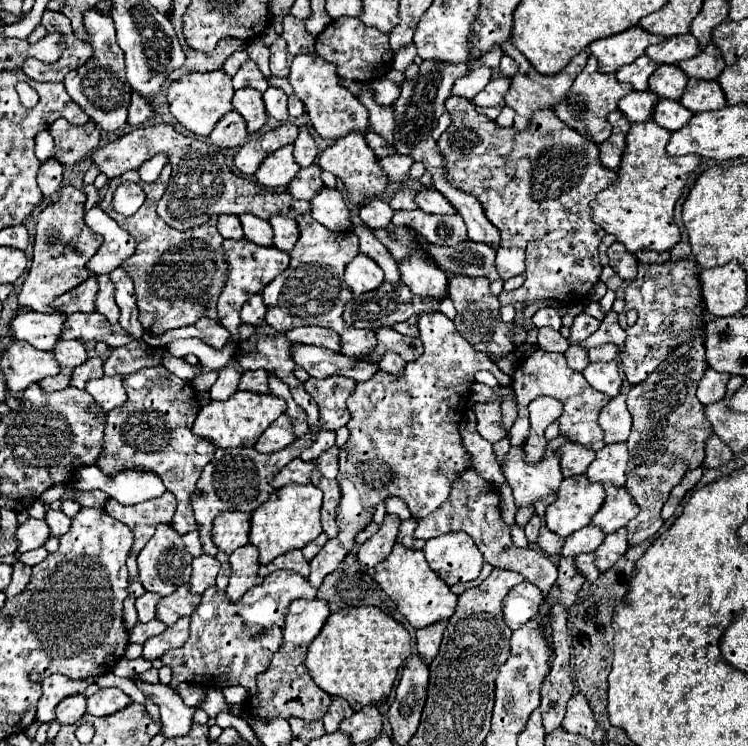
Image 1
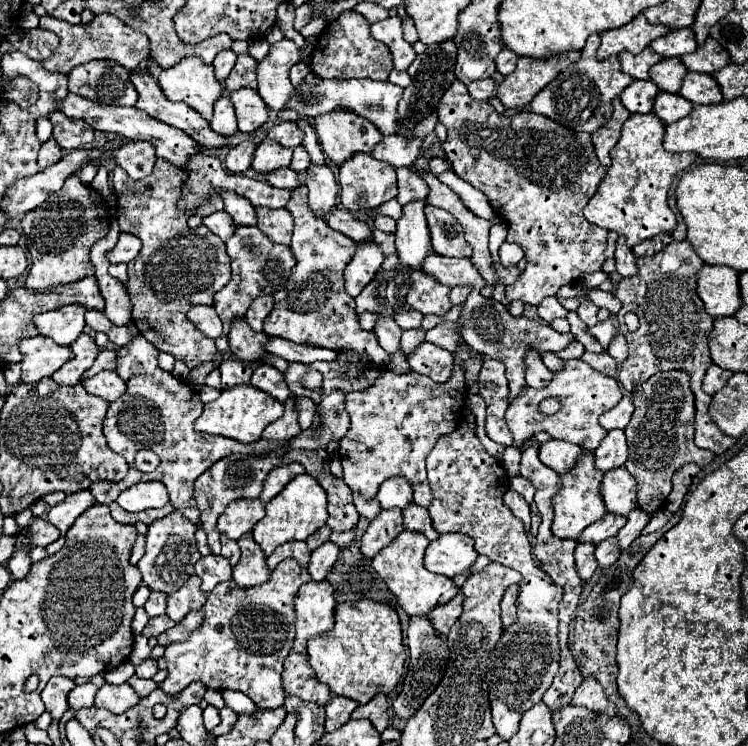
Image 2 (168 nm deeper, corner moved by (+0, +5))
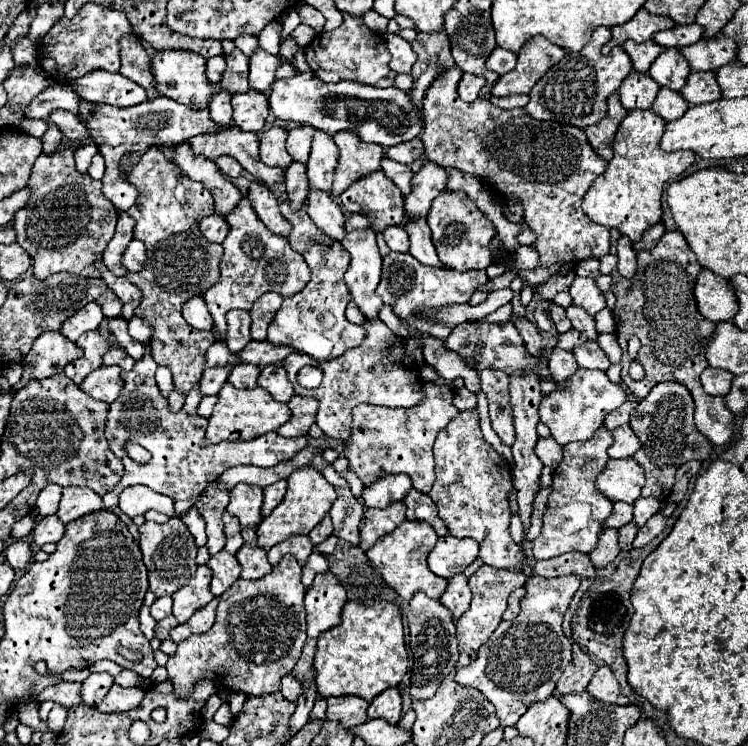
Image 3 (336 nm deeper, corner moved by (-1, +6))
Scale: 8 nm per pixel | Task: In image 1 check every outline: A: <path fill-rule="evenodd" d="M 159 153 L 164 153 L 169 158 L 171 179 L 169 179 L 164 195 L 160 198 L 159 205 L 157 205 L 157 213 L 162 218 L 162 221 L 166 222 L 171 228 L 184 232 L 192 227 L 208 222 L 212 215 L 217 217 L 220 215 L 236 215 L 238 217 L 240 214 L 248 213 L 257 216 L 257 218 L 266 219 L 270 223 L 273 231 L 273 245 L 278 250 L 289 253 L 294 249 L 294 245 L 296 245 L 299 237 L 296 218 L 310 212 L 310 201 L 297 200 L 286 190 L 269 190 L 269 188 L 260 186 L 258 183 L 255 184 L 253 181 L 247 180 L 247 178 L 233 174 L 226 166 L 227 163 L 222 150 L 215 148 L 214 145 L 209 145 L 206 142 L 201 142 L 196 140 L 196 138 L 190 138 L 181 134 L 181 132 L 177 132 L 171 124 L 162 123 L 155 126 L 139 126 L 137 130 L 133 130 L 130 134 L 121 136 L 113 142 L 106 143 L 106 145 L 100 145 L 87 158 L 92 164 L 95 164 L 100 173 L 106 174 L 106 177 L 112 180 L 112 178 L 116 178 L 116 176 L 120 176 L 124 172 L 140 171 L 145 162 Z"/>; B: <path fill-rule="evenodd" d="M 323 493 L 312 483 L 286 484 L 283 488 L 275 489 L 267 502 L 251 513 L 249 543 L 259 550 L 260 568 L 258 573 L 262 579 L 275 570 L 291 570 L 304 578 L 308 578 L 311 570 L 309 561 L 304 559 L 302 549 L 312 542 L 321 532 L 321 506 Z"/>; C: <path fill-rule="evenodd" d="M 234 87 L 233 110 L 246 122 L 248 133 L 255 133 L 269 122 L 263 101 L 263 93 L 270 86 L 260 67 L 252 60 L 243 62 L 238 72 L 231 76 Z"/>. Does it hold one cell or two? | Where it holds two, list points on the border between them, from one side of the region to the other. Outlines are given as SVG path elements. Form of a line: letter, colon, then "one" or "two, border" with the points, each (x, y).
A: two, border (295, 219), (284, 215), (272, 215), (268, 220)
B: two, border (300, 549), (295, 548), (285, 551), (269, 562), (260, 565)
C: two, border (235, 91), (240, 87), (251, 87), (258, 89), (262, 93)

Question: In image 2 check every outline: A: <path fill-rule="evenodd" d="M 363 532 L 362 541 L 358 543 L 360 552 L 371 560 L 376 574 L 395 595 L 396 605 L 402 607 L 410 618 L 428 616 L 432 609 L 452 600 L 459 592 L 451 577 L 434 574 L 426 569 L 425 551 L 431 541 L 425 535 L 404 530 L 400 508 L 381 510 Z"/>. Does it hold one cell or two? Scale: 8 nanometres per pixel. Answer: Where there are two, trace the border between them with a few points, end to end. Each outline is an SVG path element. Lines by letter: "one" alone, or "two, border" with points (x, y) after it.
A: two, border (403, 530), (386, 545), (370, 559)

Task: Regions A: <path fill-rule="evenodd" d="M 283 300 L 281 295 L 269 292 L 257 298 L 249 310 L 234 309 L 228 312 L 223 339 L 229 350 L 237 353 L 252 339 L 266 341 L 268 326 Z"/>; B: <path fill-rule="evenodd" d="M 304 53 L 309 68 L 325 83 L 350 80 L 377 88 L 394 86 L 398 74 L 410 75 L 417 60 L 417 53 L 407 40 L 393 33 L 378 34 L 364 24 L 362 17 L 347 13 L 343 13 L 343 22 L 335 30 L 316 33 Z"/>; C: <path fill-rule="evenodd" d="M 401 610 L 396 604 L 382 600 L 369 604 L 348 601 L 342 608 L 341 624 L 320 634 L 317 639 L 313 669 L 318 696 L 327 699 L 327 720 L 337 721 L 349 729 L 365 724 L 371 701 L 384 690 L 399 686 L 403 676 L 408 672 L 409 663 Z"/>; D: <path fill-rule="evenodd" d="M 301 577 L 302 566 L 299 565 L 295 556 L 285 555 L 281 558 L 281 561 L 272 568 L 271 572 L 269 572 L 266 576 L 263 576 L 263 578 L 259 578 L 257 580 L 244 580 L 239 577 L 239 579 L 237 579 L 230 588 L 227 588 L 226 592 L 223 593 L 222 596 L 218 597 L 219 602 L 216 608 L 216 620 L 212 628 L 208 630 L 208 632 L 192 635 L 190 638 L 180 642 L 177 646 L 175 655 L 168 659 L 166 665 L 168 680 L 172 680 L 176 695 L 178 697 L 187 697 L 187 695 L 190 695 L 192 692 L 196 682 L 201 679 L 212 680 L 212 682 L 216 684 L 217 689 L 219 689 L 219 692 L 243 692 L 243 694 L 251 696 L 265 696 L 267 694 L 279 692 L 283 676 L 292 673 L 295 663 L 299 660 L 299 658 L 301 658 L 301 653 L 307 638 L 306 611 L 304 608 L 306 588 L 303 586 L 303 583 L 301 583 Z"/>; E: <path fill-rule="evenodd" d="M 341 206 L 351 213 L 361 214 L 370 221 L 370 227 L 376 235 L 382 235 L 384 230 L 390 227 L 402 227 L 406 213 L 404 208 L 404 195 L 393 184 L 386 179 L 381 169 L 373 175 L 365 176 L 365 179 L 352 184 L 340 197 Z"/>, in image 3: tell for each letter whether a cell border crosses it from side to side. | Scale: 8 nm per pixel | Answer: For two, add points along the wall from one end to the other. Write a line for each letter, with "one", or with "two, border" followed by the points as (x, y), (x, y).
A: two, border (248, 310), (251, 320), (249, 331), (252, 338)
B: two, border (384, 35), (386, 48), (391, 57), (388, 65), (397, 74)
C: two, border (325, 698), (355, 694), (363, 697), (369, 703)
D: one
E: one

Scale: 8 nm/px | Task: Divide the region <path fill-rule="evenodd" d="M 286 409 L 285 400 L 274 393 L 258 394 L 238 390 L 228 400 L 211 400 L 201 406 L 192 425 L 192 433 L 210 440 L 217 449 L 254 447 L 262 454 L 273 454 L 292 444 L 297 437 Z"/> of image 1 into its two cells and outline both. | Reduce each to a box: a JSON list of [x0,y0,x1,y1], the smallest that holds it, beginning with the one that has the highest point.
[[192,390,286,449],[254,413,296,454]]

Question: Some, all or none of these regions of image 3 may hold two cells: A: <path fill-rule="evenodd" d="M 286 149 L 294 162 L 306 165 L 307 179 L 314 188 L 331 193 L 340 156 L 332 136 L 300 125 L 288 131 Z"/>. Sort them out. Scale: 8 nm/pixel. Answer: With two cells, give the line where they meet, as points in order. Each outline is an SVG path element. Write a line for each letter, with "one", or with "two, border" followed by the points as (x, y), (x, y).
A: two, border (316, 131), (312, 136), (306, 164)

